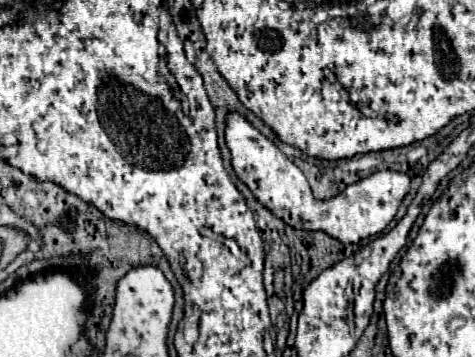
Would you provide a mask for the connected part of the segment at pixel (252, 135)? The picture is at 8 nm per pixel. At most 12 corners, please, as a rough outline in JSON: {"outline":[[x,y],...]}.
{"outline":[[240,112],[224,134],[236,176],[290,228],[344,244],[380,234],[410,186],[380,170],[314,198]]}

